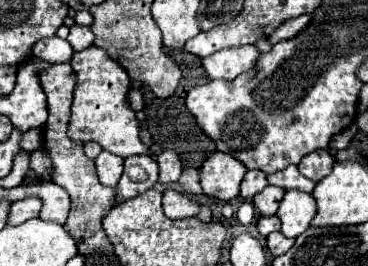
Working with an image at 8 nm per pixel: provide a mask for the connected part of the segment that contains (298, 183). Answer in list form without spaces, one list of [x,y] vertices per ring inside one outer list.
[[[296,165],[268,175],[268,183],[278,185],[282,189],[300,189],[300,191],[308,191],[308,193],[312,193],[312,189],[314,189],[314,183],[310,179],[302,177]]]

